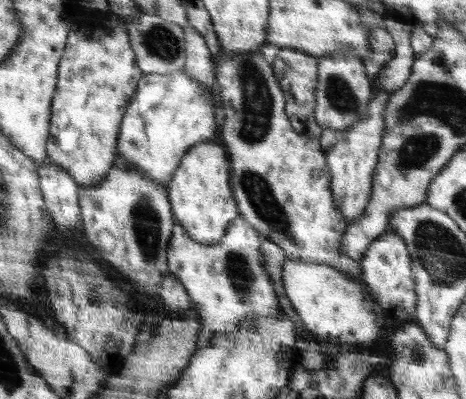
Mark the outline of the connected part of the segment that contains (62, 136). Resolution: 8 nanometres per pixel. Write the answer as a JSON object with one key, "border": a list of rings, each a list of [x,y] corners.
{"border":[[[117,19],[116,22],[105,22],[105,31],[103,32],[98,30],[95,32],[94,30],[81,25],[74,26],[71,35],[69,35],[68,49],[66,50],[63,62],[60,64],[60,84],[53,105],[52,137],[49,138],[48,155],[58,166],[69,170],[81,188],[100,186],[100,183],[104,182],[108,172],[112,169],[114,164],[113,154],[115,154],[115,150],[118,150],[117,134],[119,134],[119,128],[121,128],[122,125],[121,118],[124,118],[125,113],[128,110],[128,105],[131,104],[133,97],[136,96],[140,78],[145,73],[140,69],[136,59],[136,53],[132,49],[131,35],[128,33],[129,25],[130,24],[125,21],[119,23],[119,19]]]}

